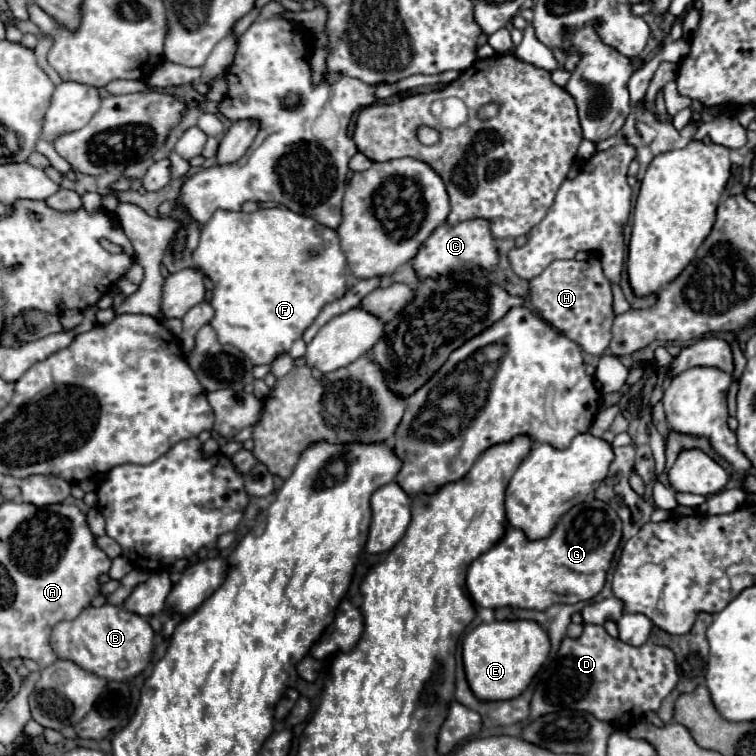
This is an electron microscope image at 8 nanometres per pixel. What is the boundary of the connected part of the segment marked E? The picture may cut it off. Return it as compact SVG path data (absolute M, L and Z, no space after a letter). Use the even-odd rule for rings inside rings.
M515 619L481 623L463 639L463 665L467 681L473 693L483 701L503 701L519 697L527 689L539 667L545 663L549 649L551 643L547 631L535 621Z

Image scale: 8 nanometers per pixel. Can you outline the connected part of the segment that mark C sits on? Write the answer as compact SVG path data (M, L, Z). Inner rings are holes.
M473 219L473 221L463 221L457 225L441 225L433 231L433 235L421 245L419 253L413 259L413 267L417 275L423 277L433 277L437 279L439 275L449 275L451 271L461 271L469 269L471 265L481 265L489 273L497 267L497 249L493 245L493 235L489 231L489 223L483 219Z

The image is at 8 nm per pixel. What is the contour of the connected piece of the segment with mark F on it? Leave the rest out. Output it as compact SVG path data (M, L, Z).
M287 207L257 209L253 213L219 209L213 213L211 221L201 227L199 245L191 255L195 267L215 285L209 301L215 309L215 317L209 325L223 345L235 345L251 357L253 365L269 365L275 357L289 353L291 343L301 339L303 331L315 321L323 305L343 297L347 291L347 259L339 247L337 233Z

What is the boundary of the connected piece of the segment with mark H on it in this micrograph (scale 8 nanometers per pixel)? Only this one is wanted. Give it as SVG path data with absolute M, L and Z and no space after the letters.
M587 257L585 261L575 261L575 259L553 261L541 275L529 281L529 303L545 323L549 323L555 331L563 333L567 339L583 347L585 353L603 355L603 351L607 349L611 341L611 323L615 319L613 293L611 293L611 283L603 275L601 261L597 257Z

